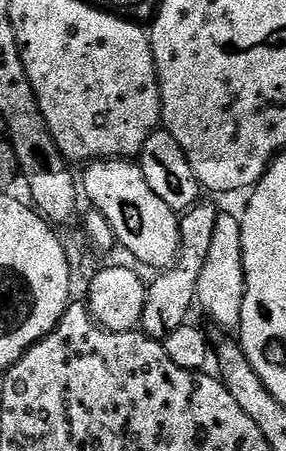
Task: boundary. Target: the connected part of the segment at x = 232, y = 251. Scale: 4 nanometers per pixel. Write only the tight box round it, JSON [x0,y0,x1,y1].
[196,211,245,330]

